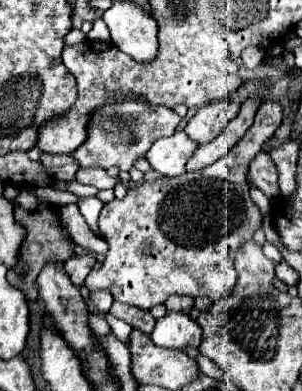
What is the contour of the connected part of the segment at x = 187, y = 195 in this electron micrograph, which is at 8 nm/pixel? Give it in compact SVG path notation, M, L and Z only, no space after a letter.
M271 98L261 102L255 122L247 130L247 134L221 160L213 162L211 166L173 178L145 180L143 184L131 188L123 200L113 200L105 204L99 216L99 232L101 238L105 238L105 242L109 244L109 252L105 254L101 270L93 270L87 276L85 286L89 291L109 290L115 300L145 310L155 304L163 304L169 294L185 294L193 298L209 296L211 300L219 300L227 292L231 292L237 280L237 272L233 268L235 250L245 240L251 240L253 232L263 220L259 208L249 196L247 168L253 156L261 152L263 144L273 138L275 130L281 126L285 106L285 100Z

